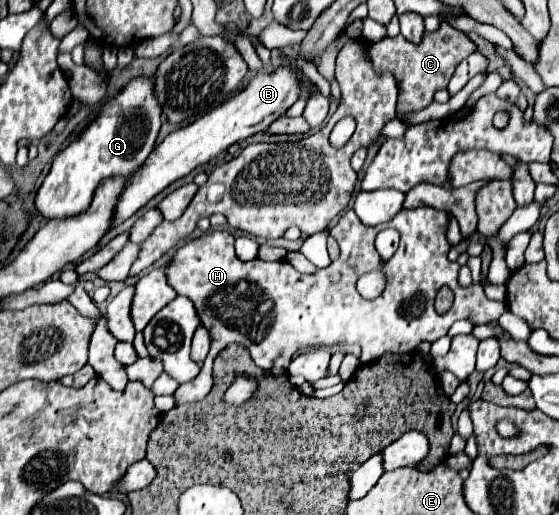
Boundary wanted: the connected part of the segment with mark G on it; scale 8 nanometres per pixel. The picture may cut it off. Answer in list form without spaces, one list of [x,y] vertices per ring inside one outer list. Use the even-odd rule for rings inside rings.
[[[133,78],[119,96],[105,102],[99,116],[53,160],[51,172],[37,192],[37,212],[47,218],[69,218],[85,208],[93,200],[93,192],[99,182],[115,174],[135,172],[155,148],[155,140],[161,128],[161,102],[155,96],[155,84],[151,78]]]

